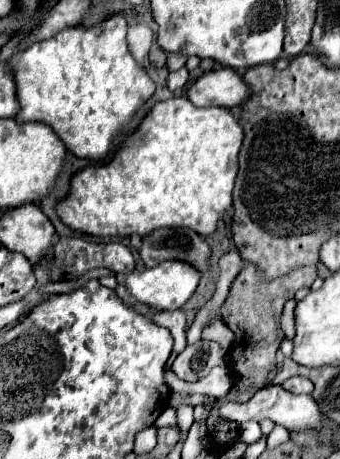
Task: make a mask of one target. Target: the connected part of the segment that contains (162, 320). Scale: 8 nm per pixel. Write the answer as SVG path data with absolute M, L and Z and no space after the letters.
M183 309L155 313L153 321L171 331L174 339L173 353L181 353L187 347L187 343L185 343L185 313L183 313Z

